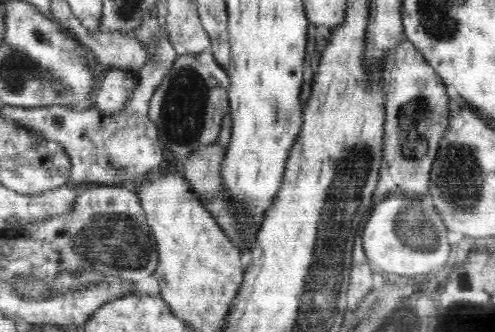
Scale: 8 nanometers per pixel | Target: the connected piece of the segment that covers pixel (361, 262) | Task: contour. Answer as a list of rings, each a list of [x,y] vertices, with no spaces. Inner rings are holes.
[[[359,237],[352,251],[352,266],[349,282],[349,293],[351,293],[351,295],[347,295],[349,309],[351,309],[351,307],[355,309],[357,303],[361,301],[361,297],[365,295],[365,293],[361,293],[361,289],[365,289],[367,293],[371,291],[371,287],[373,287],[373,283],[371,283],[371,277],[373,277],[373,273],[371,273],[372,270],[373,268],[368,263]]]

